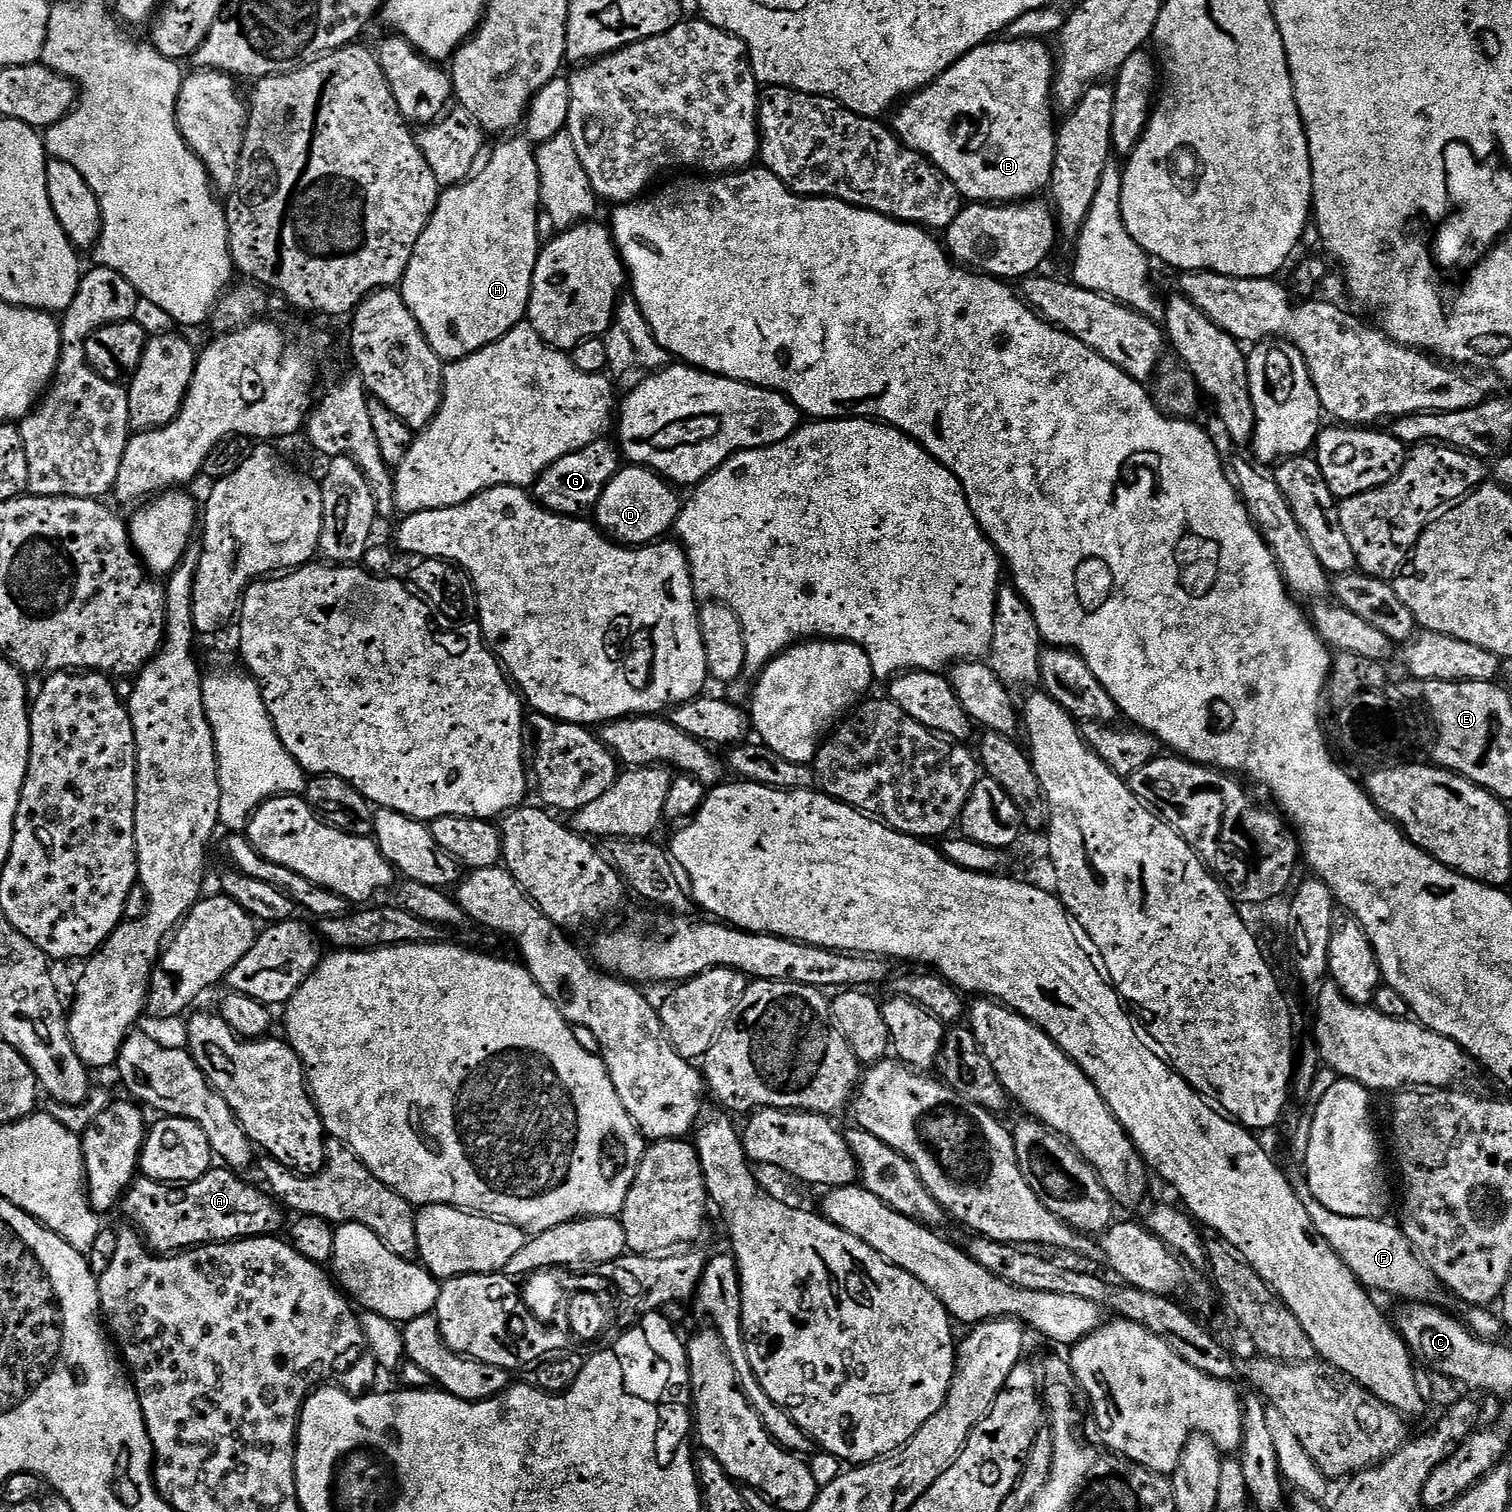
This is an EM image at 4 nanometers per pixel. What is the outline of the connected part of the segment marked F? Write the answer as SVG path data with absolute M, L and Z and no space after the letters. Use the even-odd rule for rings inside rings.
M1307 1191L1300 1196L1300 1201L1302 1206L1306 1206L1306 1214L1310 1214L1310 1222L1317 1234L1333 1248L1338 1258L1342 1258L1342 1262L1346 1262L1346 1266L1365 1288L1393 1292L1396 1296L1405 1296L1408 1302L1440 1302L1446 1296L1446 1289L1440 1279L1429 1268L1425 1268L1424 1261L1416 1255L1395 1223L1383 1224L1380 1218L1367 1220L1334 1214Z

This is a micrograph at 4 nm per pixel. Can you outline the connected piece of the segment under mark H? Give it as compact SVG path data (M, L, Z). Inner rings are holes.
M508 140L493 150L488 165L484 169L482 168L471 178L465 180L463 184L441 191L440 201L436 203L436 208L428 220L428 225L422 230L422 234L414 246L414 254L404 271L404 279L398 285L400 297L404 299L404 305L414 318L414 322L420 327L420 333L424 335L426 342L434 350L434 354L444 362L461 360L486 346L490 346L498 338L505 336L514 325L525 319L528 311L528 299L530 298L530 286L532 285L532 271L542 247L540 232L536 229L536 212L538 216L538 209L540 208L540 188L533 145L528 145L524 140Z

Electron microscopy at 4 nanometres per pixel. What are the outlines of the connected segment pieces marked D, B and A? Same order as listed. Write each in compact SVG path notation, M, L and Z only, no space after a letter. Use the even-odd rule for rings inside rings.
M624 466L619 472L606 482L594 509L594 523L603 535L609 540L630 548L643 548L645 544L657 543L667 532L671 533L676 524L677 517L680 516L682 507L682 496L679 496L677 489L669 484L664 477L652 471L651 468L641 468L639 466Z
M1007 38L979 44L932 84L912 93L895 109L896 137L933 164L965 201L1019 202L1035 197L1043 188L1045 191L1049 187L1056 149L1054 120L1052 124L1054 56L1048 53L1044 44L1047 43L1043 39Z
M213 1166L202 1178L179 1186L137 1178L122 1197L122 1209L133 1220L129 1221L138 1229L144 1243L157 1254L279 1233L286 1215L280 1201L263 1187L255 1188L236 1176L239 1175L227 1167Z

